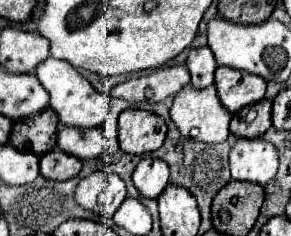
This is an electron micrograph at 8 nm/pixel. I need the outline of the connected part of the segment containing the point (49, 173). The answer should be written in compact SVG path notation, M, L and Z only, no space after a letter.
M53 149L53 151L49 151L47 155L41 157L39 167L41 167L41 175L45 179L67 181L67 179L75 177L81 171L81 161L77 157L65 155L59 149Z

